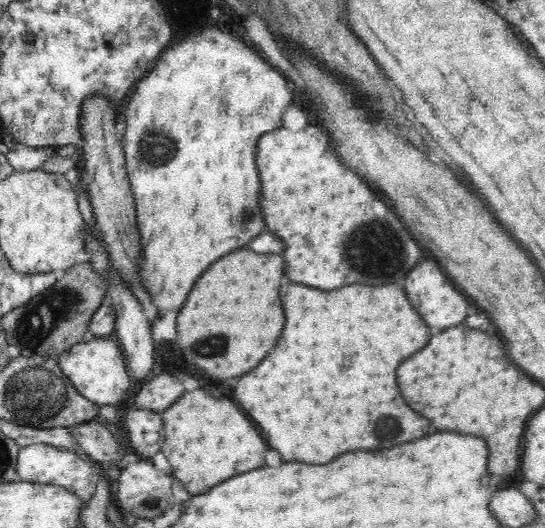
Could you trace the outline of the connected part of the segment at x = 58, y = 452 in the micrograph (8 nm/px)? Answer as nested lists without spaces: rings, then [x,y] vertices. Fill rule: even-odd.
[[[32,444],[32,446],[21,447],[18,452],[16,471],[22,481],[68,487],[85,501],[91,499],[96,492],[100,472],[102,472],[97,466],[84,462],[77,454],[50,444]]]

